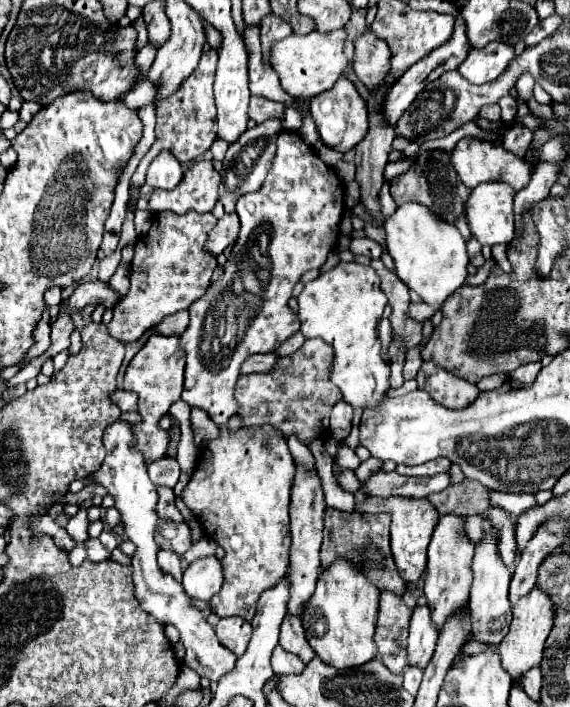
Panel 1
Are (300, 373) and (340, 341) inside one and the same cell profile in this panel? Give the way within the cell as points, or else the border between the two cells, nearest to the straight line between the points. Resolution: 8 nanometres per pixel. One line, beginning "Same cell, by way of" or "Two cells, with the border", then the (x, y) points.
Two cells, with the border (307, 339), (322, 339), (333, 348), (333, 364), (329, 371), (329, 377), (342, 391), (343, 399)

